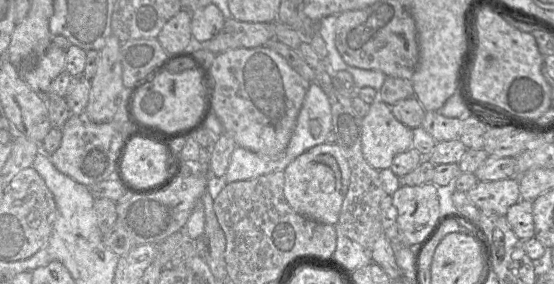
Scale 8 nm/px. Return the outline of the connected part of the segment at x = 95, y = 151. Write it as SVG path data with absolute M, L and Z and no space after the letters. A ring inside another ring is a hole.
M84 114L73 115L62 127L60 147L49 157L58 171L83 185L92 186L113 180L114 161L121 137L122 126L118 122L94 123Z

